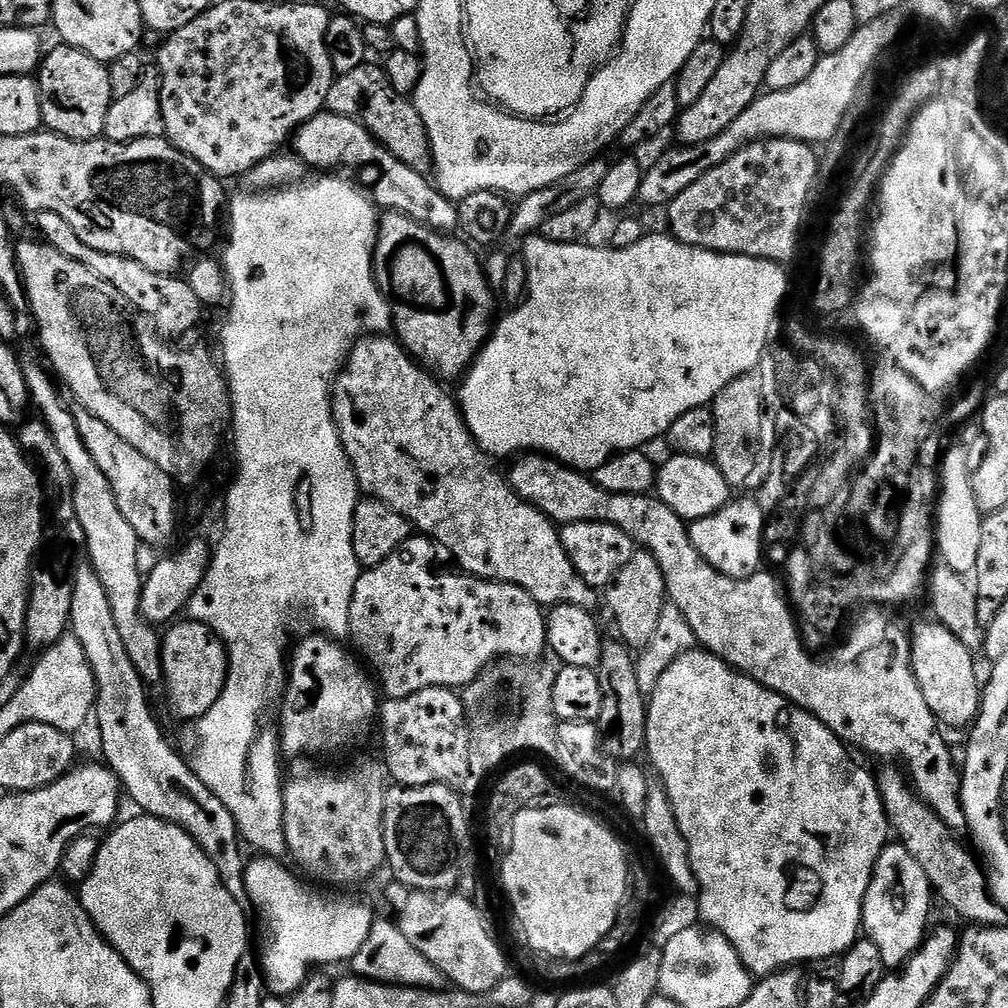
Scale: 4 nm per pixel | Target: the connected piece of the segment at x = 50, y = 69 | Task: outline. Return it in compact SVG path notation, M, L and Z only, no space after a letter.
M59 47L41 59L38 69L43 127L71 140L99 140L113 101L108 64L90 58L81 48Z

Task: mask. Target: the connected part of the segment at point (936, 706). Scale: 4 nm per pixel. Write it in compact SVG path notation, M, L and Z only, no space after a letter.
M931 623L911 629L912 669L920 683L922 698L926 698L926 706L930 706L941 725L967 729L979 716L982 699L982 684L976 681L976 668L972 665L973 653L962 646L946 626Z

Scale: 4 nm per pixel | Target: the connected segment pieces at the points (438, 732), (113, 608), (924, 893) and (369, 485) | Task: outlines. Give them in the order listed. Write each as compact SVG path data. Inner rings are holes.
M427 688L418 690L418 694L410 694L401 700L385 699L378 708L380 720L380 740L384 743L382 763L387 775L392 776L402 788L421 788L431 784L447 784L453 790L468 780L468 771L474 765L472 751L472 733L468 731L468 719L464 713L464 703L451 688Z
M27 359L22 364L29 401L40 411L40 416L44 419L43 427L48 428L52 436L50 444L56 447L57 454L64 459L63 467L72 479L74 510L78 513L78 522L82 522L86 560L96 571L98 578L102 578L102 587L106 589L106 598L110 598L110 611L114 614L114 623L118 625L118 634L122 634L126 654L130 654L130 662L134 662L145 684L152 686L159 676L161 679L164 660L160 657L161 633L160 636L156 633L159 631L145 620L140 609L144 589L142 568L140 572L142 542L134 534L134 526L130 526L130 522L122 518L122 510L118 510L118 502L114 502L114 490L110 490L106 474L98 470L94 458L90 458L90 450L86 450L83 445L75 413L71 407L68 409L67 402L60 397L61 389L53 373L41 364Z
M899 842L889 843L874 866L862 906L863 935L874 942L874 946L878 946L885 969L903 968L924 943L930 928L928 915L932 912L932 900L934 901L934 893L932 884L926 878L926 870L914 862L914 857L910 850L906 850L906 846Z
M391 335L362 336L353 344L347 360L344 361L344 367L340 369L340 374L332 385L331 398L333 422L336 424L336 430L340 435L340 441L346 450L348 460L352 464L352 472L356 476L359 491L365 497L381 500L386 502L386 506L398 510L398 514L402 514L402 518L409 520L417 533L427 536L439 547L441 544L461 564L459 567L467 575L479 576L482 580L498 580L501 584L518 586L522 590L526 590L526 594L530 594L530 598L534 598L537 604L541 606L569 604L570 606L582 606L582 610L595 613L596 607L601 607L602 604L601 593L597 589L591 588L580 577L578 570L574 570L574 566L560 541L560 528L552 523L549 516L542 514L533 504L526 503L522 498L518 498L518 494L512 492L512 487L508 485L505 473L499 472L492 465L495 463L478 447L476 439L470 434L464 421L464 414L460 410L459 403L454 399L453 393L451 396L439 383L443 384L435 375L429 374L413 357L409 356Z

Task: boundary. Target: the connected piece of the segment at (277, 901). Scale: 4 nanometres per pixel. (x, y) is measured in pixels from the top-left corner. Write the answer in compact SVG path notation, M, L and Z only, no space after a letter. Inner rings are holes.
M261 855L255 859L247 861L244 880L247 903L256 907L260 919L258 959L267 991L287 998L302 986L309 972L328 966L324 964L350 962L372 932L374 913L360 900L335 896L335 891L313 886L299 875L292 876L293 869L283 868L279 859Z

